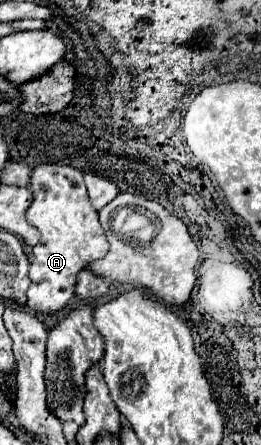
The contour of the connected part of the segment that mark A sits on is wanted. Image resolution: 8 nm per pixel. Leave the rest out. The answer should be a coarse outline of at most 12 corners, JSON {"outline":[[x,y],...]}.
{"outline":[[34,168],[28,308],[64,310],[108,242],[80,170]]}

